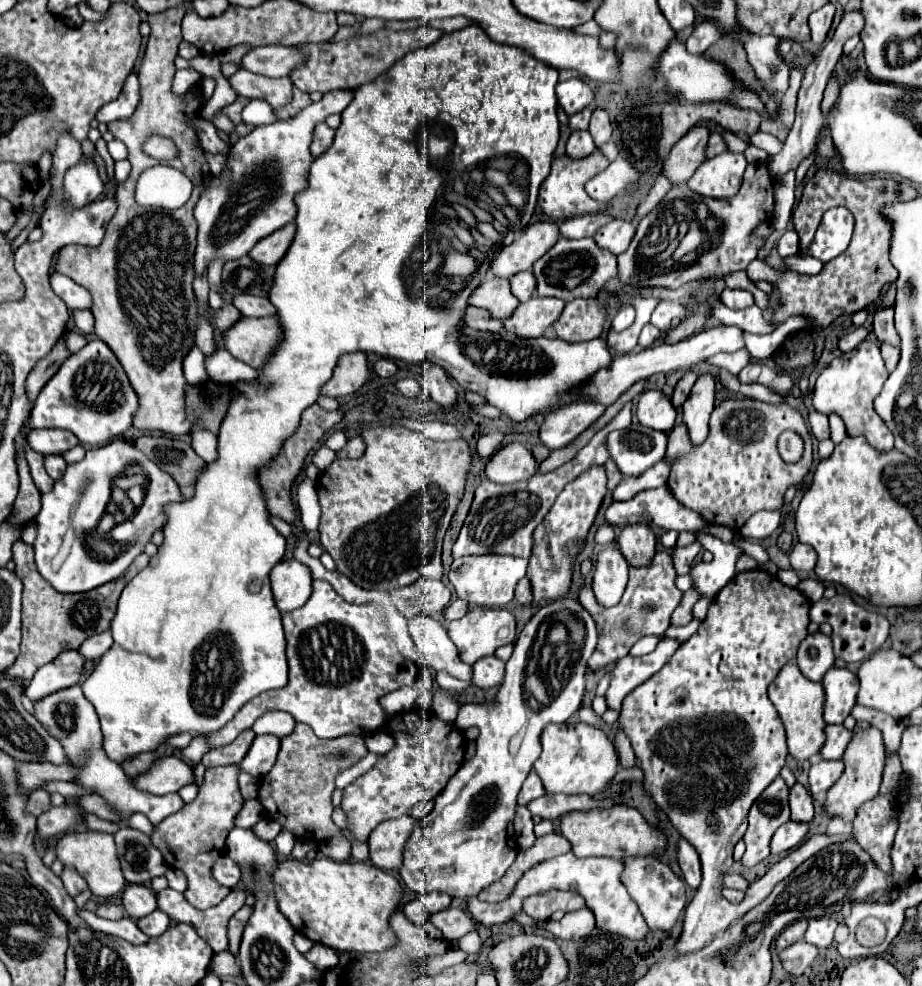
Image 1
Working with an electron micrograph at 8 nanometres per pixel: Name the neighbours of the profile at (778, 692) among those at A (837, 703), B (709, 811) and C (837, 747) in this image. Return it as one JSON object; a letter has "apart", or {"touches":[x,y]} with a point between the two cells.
{"A":{"touches":[823,703]},"B":{"touches":[775,708]},"C":{"touches":[825,739]}}

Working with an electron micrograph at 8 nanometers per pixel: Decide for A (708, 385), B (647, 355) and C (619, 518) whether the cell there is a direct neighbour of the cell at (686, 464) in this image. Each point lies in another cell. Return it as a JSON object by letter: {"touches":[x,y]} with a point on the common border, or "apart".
{"A":{"touches":[708,429]},"B":"apart","C":{"touches":[685,505]}}

